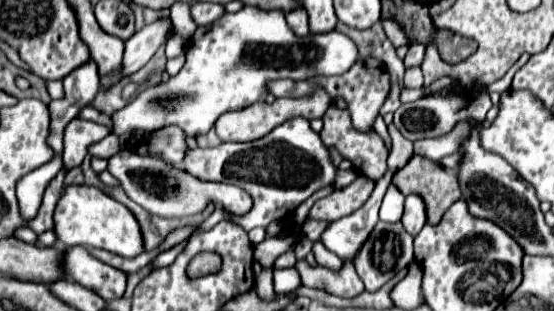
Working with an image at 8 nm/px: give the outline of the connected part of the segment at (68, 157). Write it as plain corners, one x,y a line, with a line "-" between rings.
73,119
63,133
63,143
65,143
65,151
63,151
63,165
67,169
73,169
79,165
79,161
83,161
83,157
87,155
87,147
91,143
101,141
103,137
109,135
109,129
105,125
99,125
95,121
83,121
83,119

